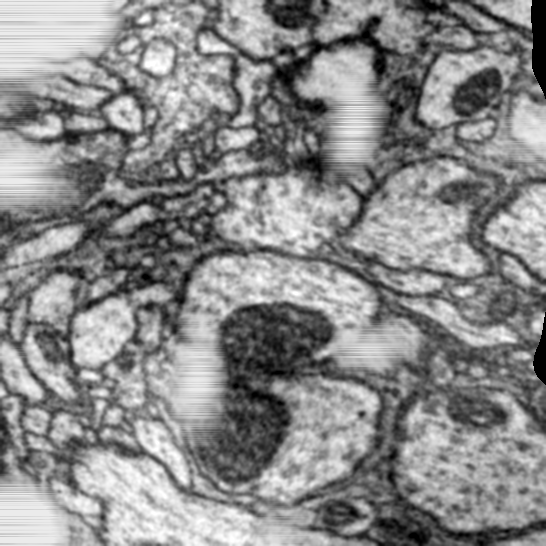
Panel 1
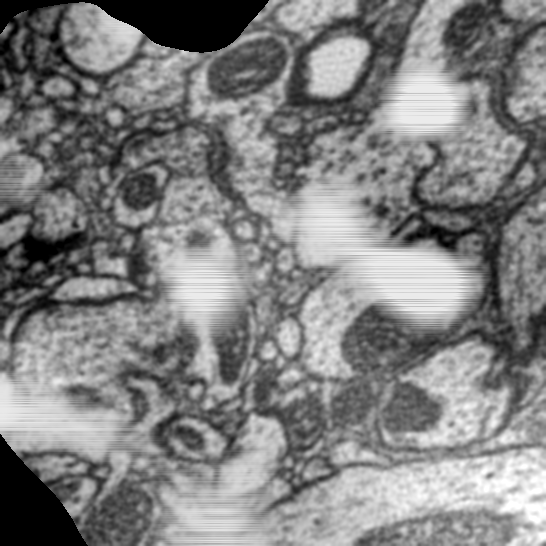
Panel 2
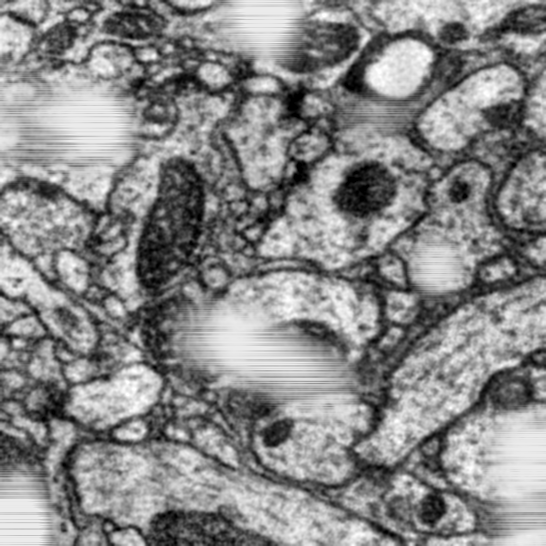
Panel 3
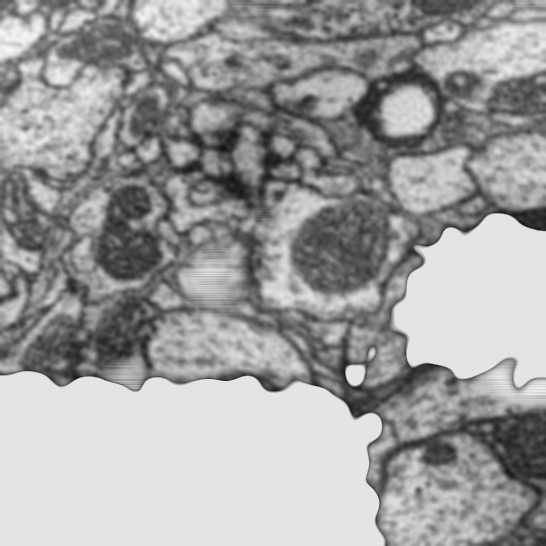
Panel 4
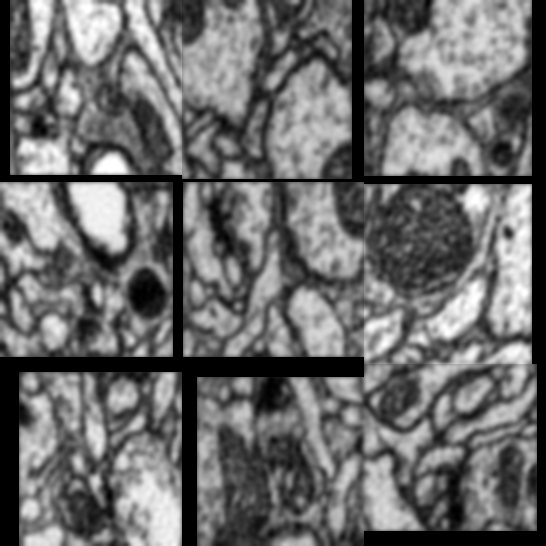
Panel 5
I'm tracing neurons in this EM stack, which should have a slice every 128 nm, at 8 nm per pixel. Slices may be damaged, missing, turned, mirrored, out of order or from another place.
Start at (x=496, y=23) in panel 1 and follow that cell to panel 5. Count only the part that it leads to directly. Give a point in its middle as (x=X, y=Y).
(x=50, y=78)

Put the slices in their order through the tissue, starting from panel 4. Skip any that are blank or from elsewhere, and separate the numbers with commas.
4, 3, 2, 1, 5

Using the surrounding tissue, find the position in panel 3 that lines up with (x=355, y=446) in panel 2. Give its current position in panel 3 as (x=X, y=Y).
(x=230, y=440)

